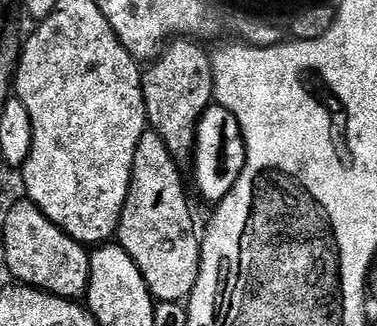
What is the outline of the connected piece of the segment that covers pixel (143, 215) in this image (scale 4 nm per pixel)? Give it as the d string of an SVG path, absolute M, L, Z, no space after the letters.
M145 132L134 152L132 183L118 223L118 245L132 257L157 303L183 303L198 280L201 235L192 223L176 166L168 145L156 133Z

